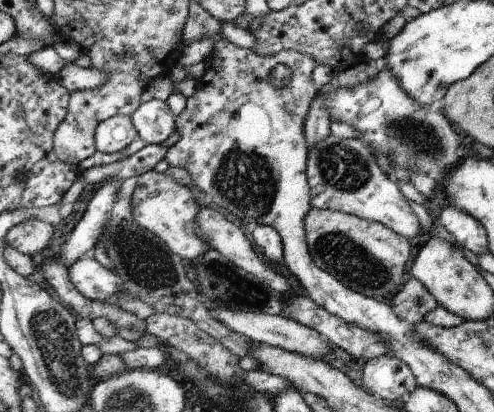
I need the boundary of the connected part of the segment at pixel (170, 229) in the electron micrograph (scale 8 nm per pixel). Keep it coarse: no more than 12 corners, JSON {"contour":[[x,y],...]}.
{"contour":[[170,175],[137,176],[136,223],[186,265],[209,245],[197,236],[200,209]]}

